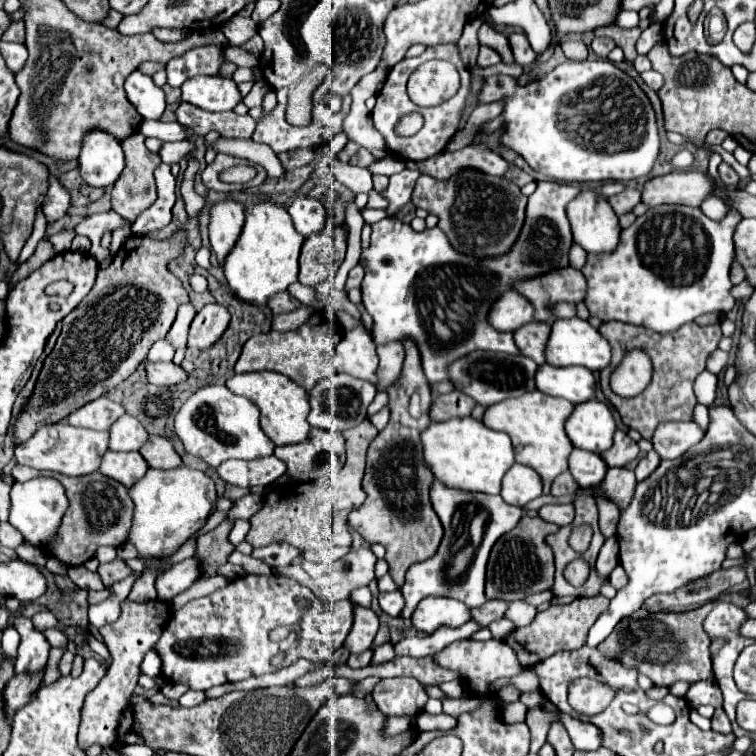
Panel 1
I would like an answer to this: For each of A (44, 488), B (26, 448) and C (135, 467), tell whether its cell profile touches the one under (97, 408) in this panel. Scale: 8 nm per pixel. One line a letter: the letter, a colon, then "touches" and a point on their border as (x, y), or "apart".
A: apart
B: touches (84, 427)
C: apart

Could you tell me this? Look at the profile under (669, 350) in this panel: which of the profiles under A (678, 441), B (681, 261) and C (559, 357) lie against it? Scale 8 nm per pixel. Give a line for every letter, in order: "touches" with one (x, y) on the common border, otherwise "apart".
A: touches (668, 421)
B: touches (648, 327)
C: touches (610, 348)

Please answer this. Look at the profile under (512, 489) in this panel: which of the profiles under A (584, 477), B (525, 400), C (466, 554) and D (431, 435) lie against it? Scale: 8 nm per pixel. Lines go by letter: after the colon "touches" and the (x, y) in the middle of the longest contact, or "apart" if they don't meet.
A: apart
B: touches (535, 471)
C: touches (509, 503)
D: touches (503, 476)

